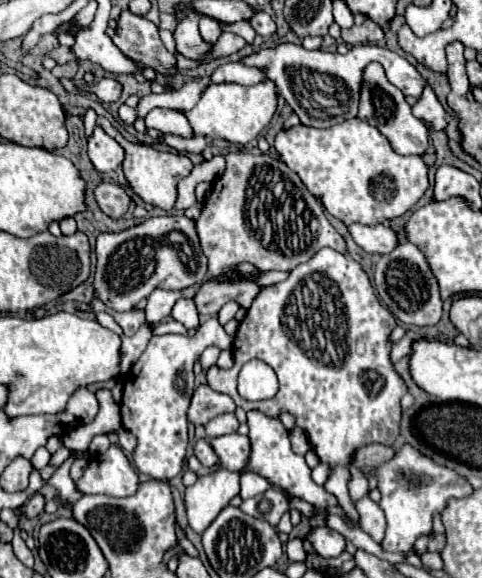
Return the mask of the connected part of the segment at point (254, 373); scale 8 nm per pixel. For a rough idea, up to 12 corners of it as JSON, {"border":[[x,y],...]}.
{"border":[[260,359],[248,361],[238,377],[246,401],[278,393],[274,369]]}

